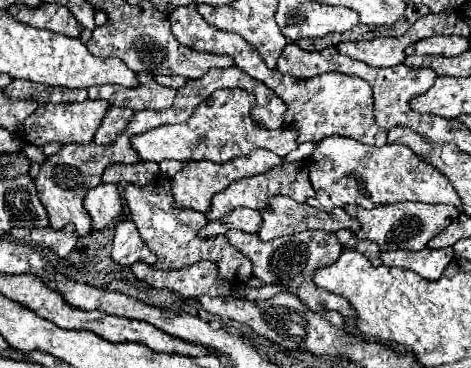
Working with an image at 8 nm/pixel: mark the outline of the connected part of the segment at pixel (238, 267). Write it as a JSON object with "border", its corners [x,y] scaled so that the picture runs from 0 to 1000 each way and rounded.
{"border":[[[340,476],[331,481],[318,503],[293,508],[285,497],[272,497],[263,514],[268,552],[280,579],[280,601],[293,617],[297,644],[306,660],[331,688],[331,731],[386,731],[395,720],[408,720],[416,709],[442,704],[463,720],[463,747],[488,769],[522,769],[535,753],[535,720],[531,704],[505,688],[476,639],[429,649],[420,644],[420,628],[442,606],[431,579],[403,568],[374,568],[365,557],[365,514],[361,514],[361,486]]]}

